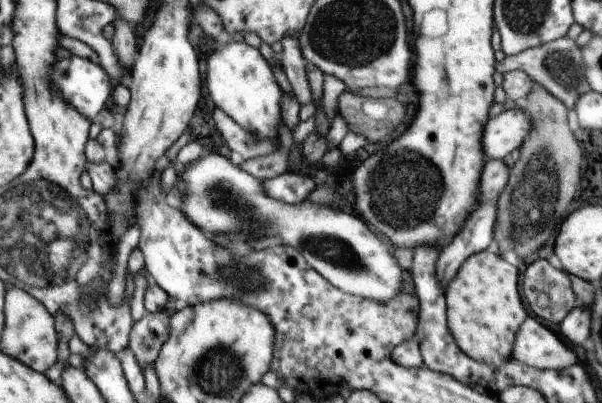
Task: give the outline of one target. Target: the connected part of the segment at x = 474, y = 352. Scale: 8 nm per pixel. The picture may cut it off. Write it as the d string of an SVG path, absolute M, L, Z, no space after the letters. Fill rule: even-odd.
M487 249L469 256L445 289L450 334L458 348L476 362L502 366L510 360L516 333L528 317L518 289L518 273L518 268Z

